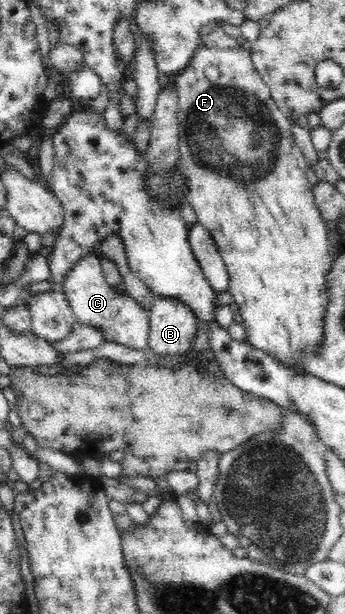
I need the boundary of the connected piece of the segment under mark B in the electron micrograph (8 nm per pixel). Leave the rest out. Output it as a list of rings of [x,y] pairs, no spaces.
[[[156,296],[149,312],[148,348],[152,349],[153,359],[164,358],[165,355],[188,357],[197,337],[197,319],[194,312],[185,303],[169,297]]]

